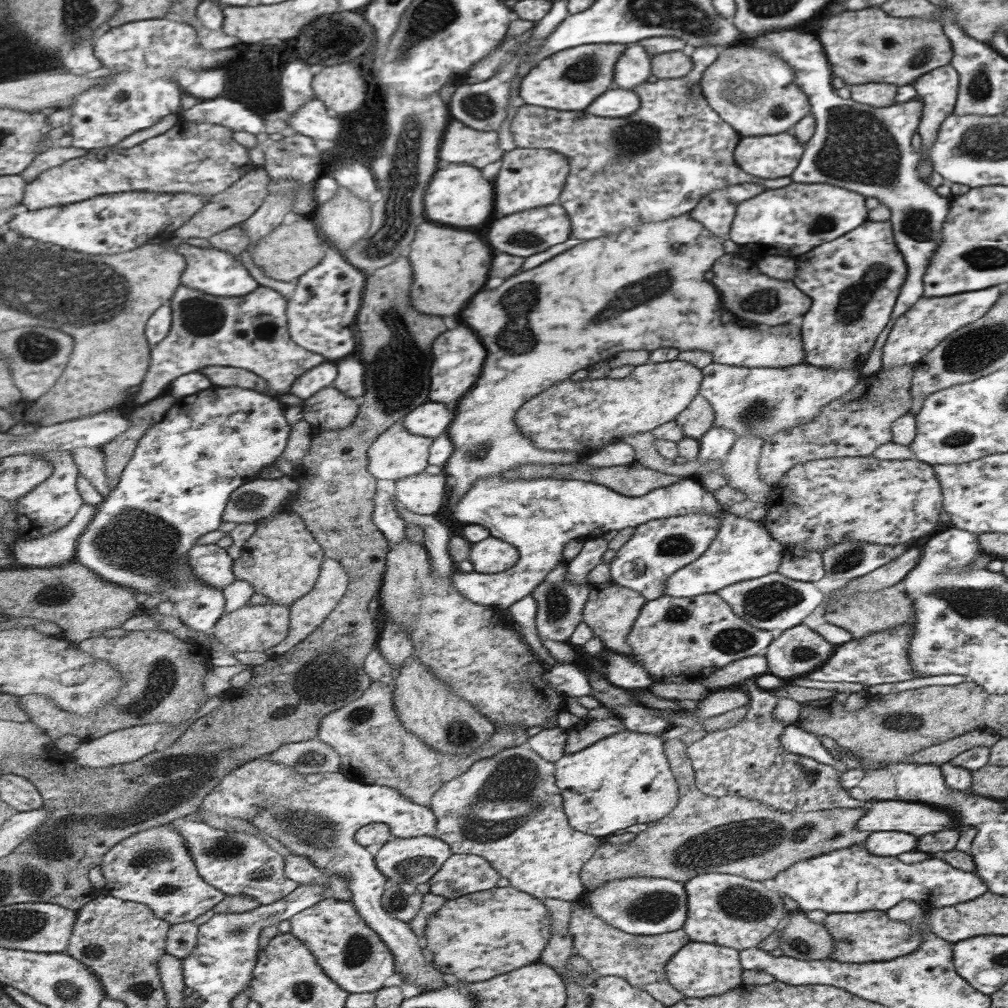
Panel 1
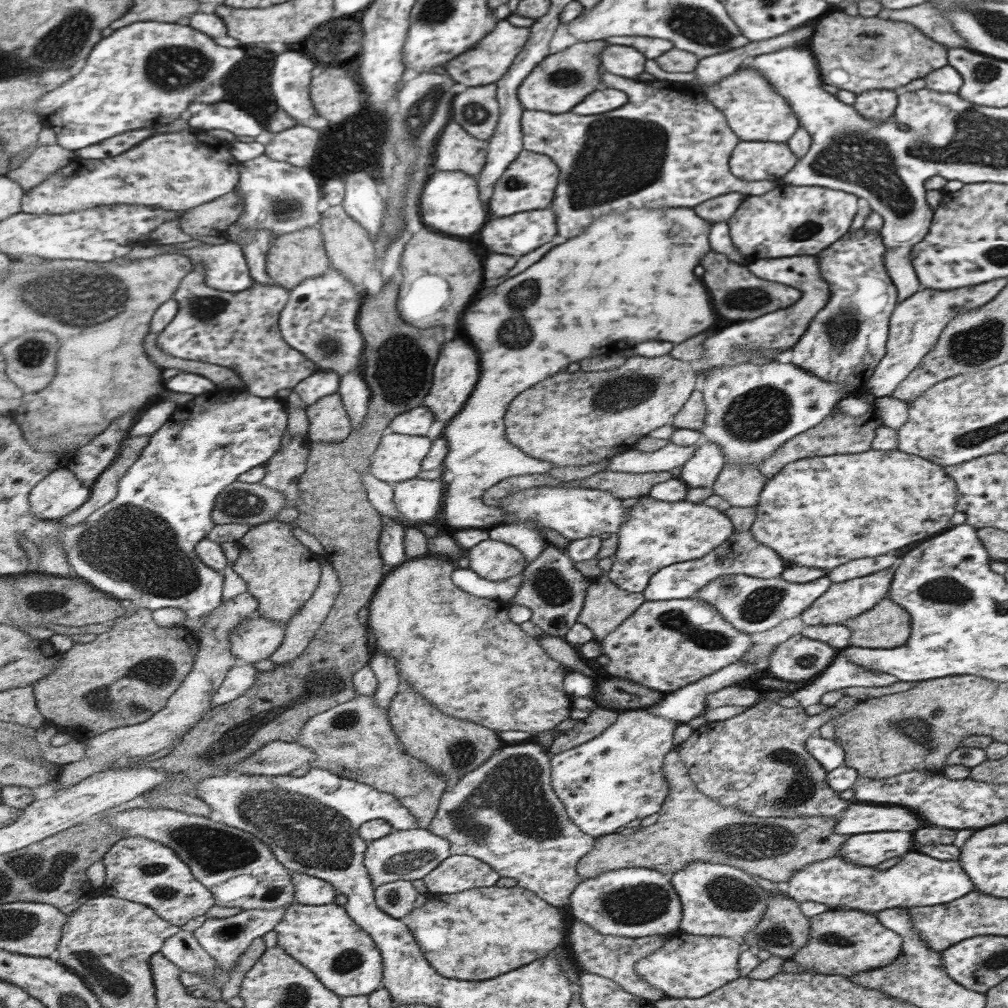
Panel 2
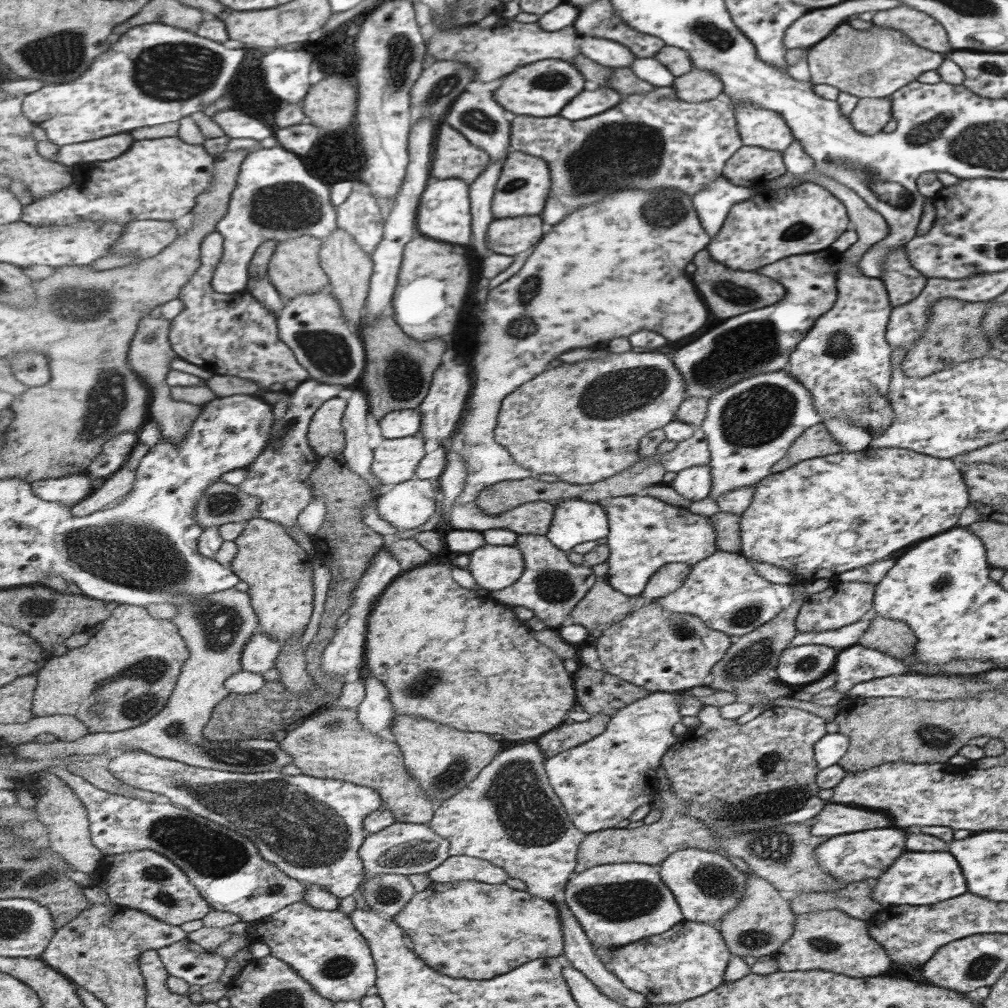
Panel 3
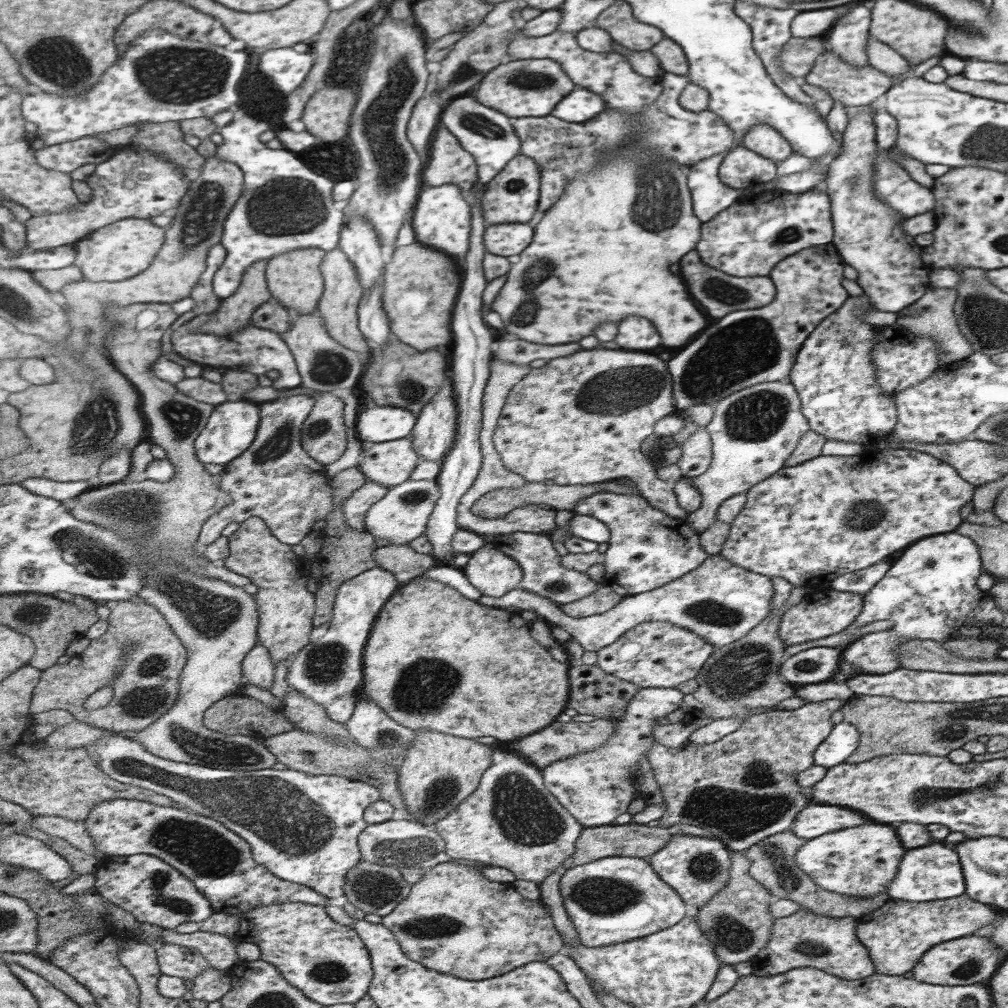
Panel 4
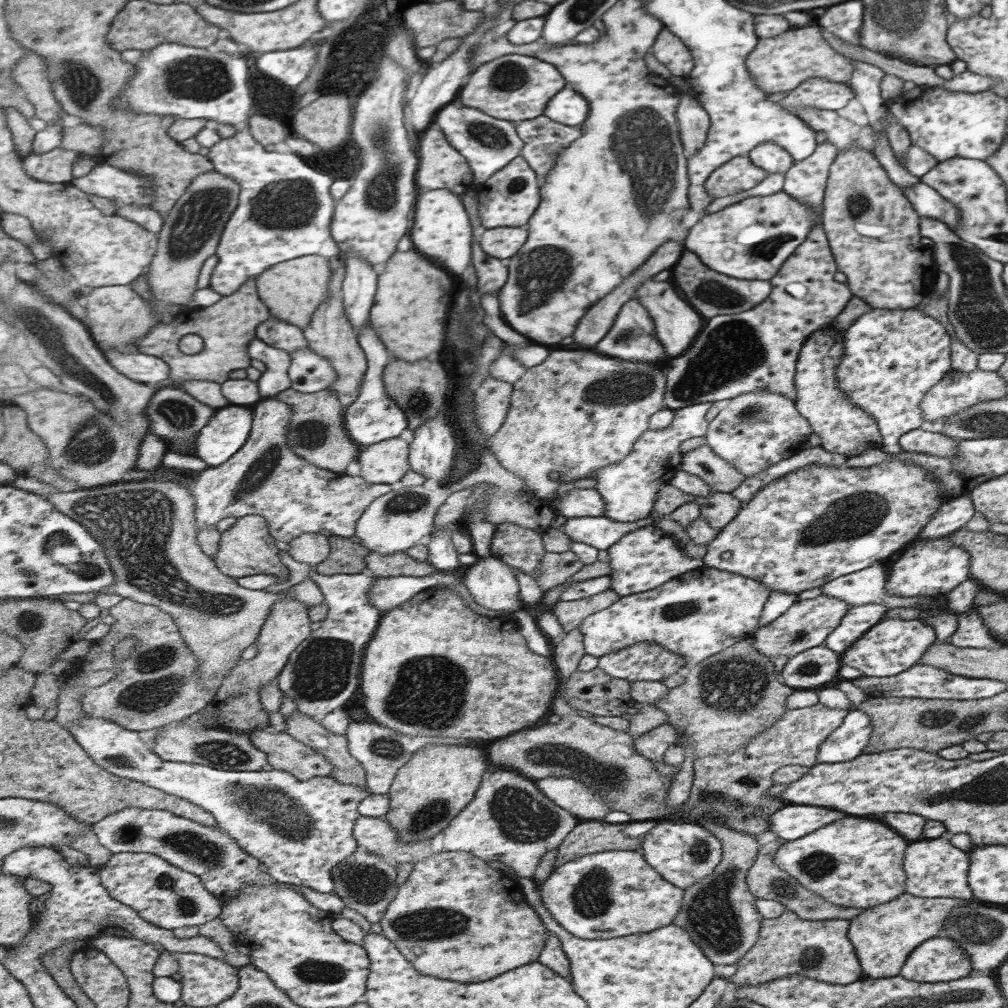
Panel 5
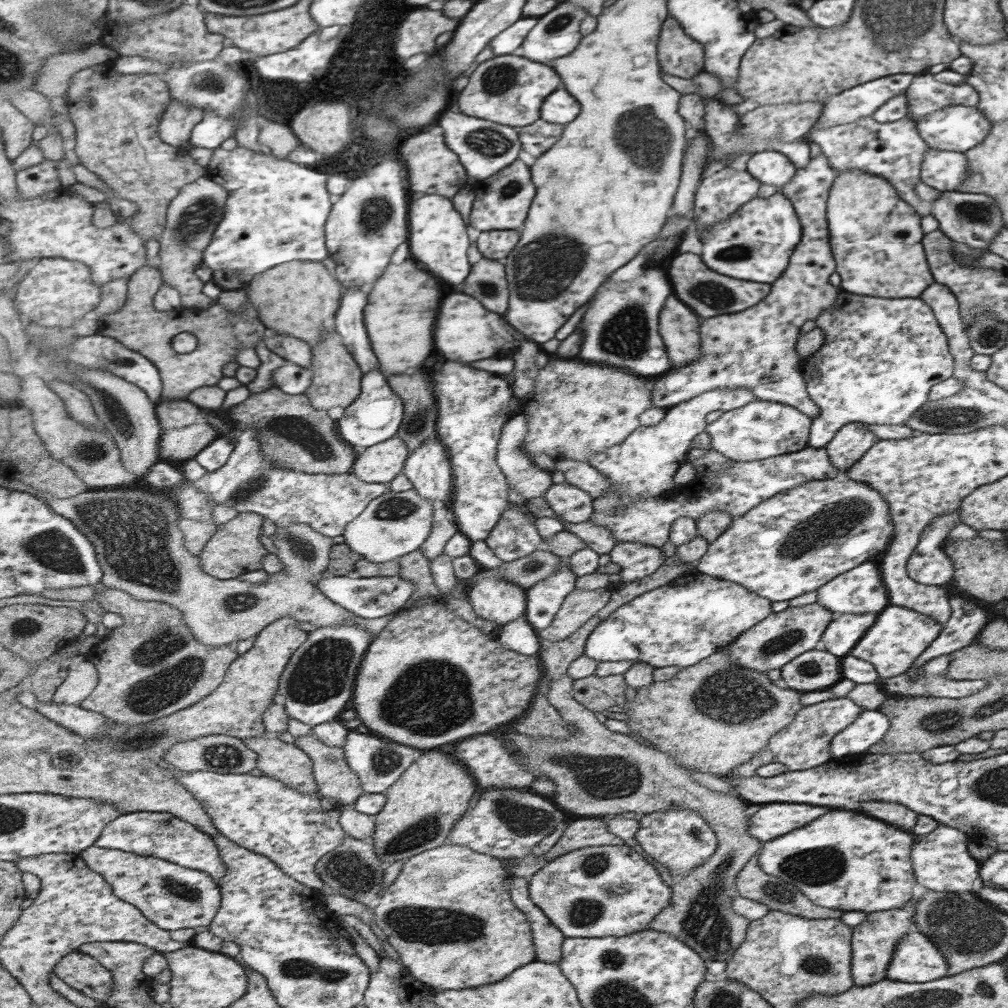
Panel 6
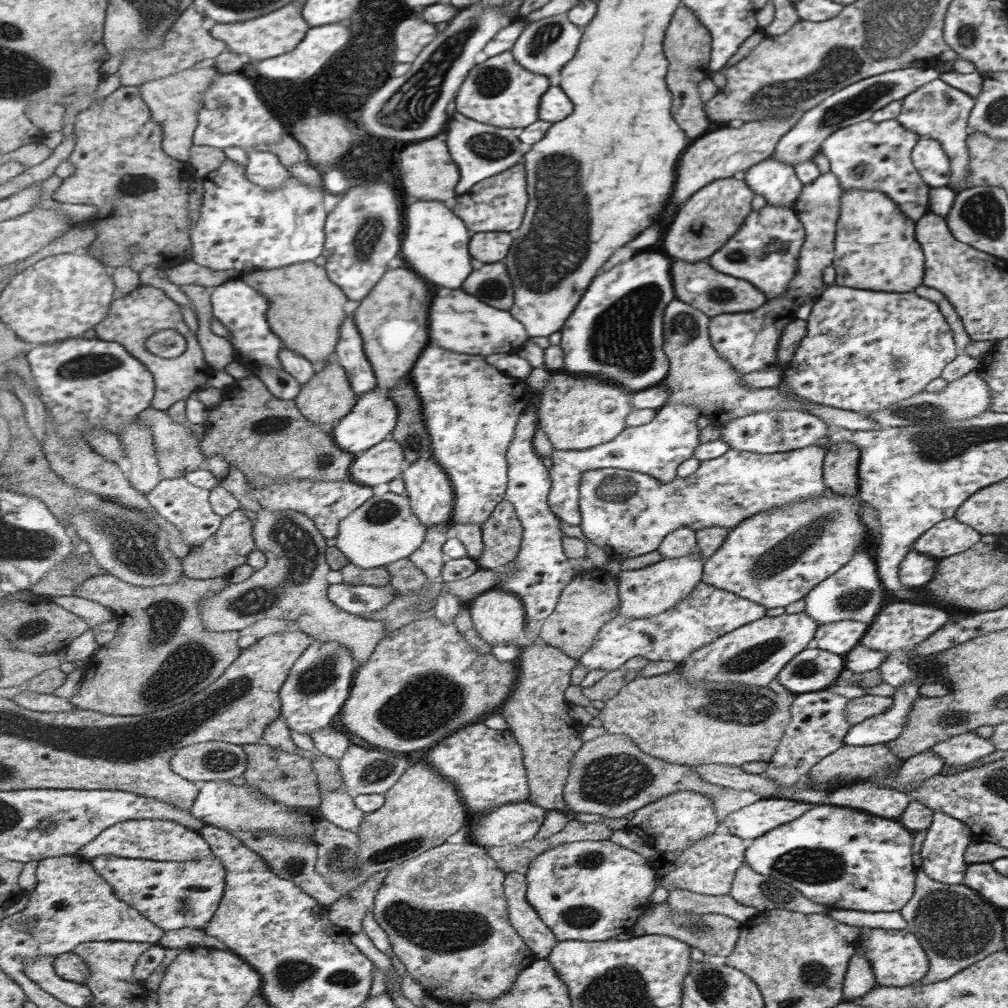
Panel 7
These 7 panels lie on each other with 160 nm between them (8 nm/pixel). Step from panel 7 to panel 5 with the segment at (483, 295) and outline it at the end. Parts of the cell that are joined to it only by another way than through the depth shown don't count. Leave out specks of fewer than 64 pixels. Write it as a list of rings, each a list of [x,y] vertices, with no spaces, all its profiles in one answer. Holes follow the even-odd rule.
[[[471,242],[471,255],[473,256],[473,264],[477,268],[477,274],[479,274],[479,292],[481,296],[483,294],[497,294],[507,278],[509,278],[509,268],[493,258],[493,256],[487,256],[487,252],[483,252],[483,248],[479,246],[479,242]]]

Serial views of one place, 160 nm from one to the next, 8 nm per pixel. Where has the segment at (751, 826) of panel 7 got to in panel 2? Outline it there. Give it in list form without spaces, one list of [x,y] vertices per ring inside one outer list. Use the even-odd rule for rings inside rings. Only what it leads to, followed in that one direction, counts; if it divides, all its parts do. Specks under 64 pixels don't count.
[[[851,802],[844,814],[837,818],[836,834],[847,836],[873,833],[875,830],[917,830],[921,820],[907,808],[899,806],[875,806],[868,803]]]

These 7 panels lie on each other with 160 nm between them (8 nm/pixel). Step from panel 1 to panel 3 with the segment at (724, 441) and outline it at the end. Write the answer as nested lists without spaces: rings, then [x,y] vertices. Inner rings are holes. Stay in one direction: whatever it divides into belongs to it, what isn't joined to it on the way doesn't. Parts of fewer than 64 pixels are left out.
[[[691,466],[677,472],[675,478],[668,484],[676,493],[689,499],[690,502],[710,496],[711,478],[709,466]]]

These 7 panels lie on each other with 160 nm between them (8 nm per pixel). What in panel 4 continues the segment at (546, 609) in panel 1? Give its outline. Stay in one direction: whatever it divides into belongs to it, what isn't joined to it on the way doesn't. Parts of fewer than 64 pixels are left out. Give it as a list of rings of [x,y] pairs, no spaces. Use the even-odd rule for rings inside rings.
[[[525,531],[503,534],[493,544],[520,563],[525,574],[525,580],[520,584],[520,588],[524,588],[533,594],[540,594],[559,606],[569,605],[588,597],[595,593],[602,584],[601,581],[597,583],[595,580],[591,580],[584,572],[566,567],[562,562],[560,551],[556,549],[555,542],[549,537],[548,533]]]

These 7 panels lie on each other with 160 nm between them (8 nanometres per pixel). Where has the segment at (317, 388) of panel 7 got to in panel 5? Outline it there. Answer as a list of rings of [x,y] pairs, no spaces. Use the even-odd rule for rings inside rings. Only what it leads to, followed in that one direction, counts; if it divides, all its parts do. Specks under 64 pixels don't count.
[[[337,255],[337,258],[331,258],[331,266],[333,266],[330,286],[331,297],[317,309],[311,325],[304,330],[304,334],[311,350],[317,356],[325,356],[337,372],[337,380],[327,390],[335,396],[341,394],[355,397],[368,370],[368,356],[365,354],[364,348],[361,347],[353,323],[347,316],[345,301],[342,296],[342,288],[346,279],[346,261],[341,255]]]

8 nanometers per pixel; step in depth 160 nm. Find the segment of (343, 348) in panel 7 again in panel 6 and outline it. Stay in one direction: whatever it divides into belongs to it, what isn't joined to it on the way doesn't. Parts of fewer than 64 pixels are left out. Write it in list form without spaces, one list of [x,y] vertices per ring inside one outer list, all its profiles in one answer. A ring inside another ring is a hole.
[[[365,286],[345,288],[335,320],[335,328],[359,364],[362,376],[380,366],[365,326],[365,307],[368,305],[369,295],[369,289]]]

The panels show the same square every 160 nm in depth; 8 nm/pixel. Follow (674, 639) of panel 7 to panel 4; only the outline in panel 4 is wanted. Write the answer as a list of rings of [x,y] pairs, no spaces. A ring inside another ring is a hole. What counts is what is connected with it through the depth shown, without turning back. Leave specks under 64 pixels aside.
[[[715,553],[708,555],[697,569],[660,586],[659,589],[624,597],[623,602],[605,614],[573,618],[565,614],[561,606],[552,600],[524,588],[512,590],[501,598],[483,595],[478,601],[484,606],[497,609],[516,607],[523,611],[534,611],[542,620],[568,630],[587,651],[599,652],[619,641],[628,630],[649,621],[669,623],[690,630],[703,637],[715,649],[729,645],[747,636],[768,616],[769,610],[774,606],[774,598],[775,587],[768,576],[755,574]]]

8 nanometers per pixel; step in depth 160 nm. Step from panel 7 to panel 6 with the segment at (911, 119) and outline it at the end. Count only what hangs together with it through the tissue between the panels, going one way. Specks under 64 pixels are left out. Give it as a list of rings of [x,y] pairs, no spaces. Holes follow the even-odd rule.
[[[932,71],[916,74],[908,86],[906,118],[916,122],[919,117],[949,105],[975,106],[976,90],[966,81],[952,85],[939,82],[932,75]]]

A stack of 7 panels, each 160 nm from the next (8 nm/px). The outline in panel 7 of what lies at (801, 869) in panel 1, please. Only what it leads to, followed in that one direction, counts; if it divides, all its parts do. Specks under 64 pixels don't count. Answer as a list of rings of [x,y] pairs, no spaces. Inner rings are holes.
[[[943,811],[932,812],[932,823],[925,829],[925,838],[921,844],[921,871],[935,882],[947,885],[961,885],[967,864],[963,861],[965,848],[972,844],[971,831],[963,822],[945,815]]]

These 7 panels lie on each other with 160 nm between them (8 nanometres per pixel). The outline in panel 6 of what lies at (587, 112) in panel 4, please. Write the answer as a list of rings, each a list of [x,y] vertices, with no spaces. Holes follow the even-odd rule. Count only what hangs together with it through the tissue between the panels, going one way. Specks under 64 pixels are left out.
[[[561,86],[550,94],[547,98],[549,102],[544,102],[545,114],[543,120],[553,122],[553,124],[567,124],[573,122],[579,112],[581,112],[581,104],[569,94],[565,86]]]

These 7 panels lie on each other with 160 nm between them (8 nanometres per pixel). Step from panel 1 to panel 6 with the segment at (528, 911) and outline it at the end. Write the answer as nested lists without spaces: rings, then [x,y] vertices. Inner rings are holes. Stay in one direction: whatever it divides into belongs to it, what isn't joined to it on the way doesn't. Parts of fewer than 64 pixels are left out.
[[[450,843],[412,856],[393,885],[386,888],[374,908],[375,923],[386,935],[413,976],[426,982],[433,990],[468,989],[505,980],[522,966],[537,958],[529,917],[512,899],[513,875],[505,868],[504,860],[493,855],[477,853],[471,848]],[[421,910],[447,910],[451,914],[425,914]]]

